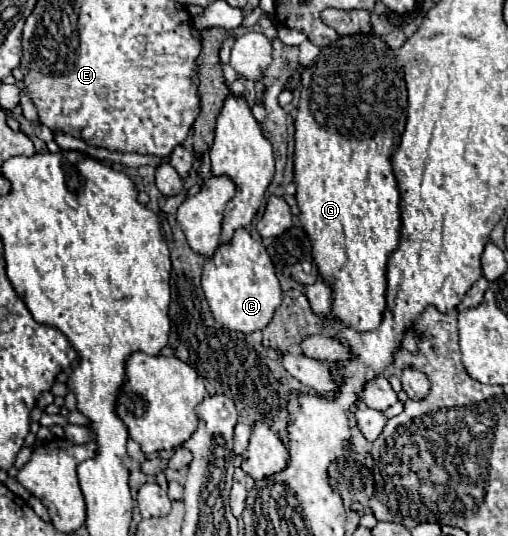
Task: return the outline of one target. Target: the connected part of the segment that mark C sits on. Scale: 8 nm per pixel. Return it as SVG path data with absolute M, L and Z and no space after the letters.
M247 229L233 235L231 245L221 245L203 267L203 291L217 323L231 331L253 333L265 329L281 303L281 287L267 249Z

